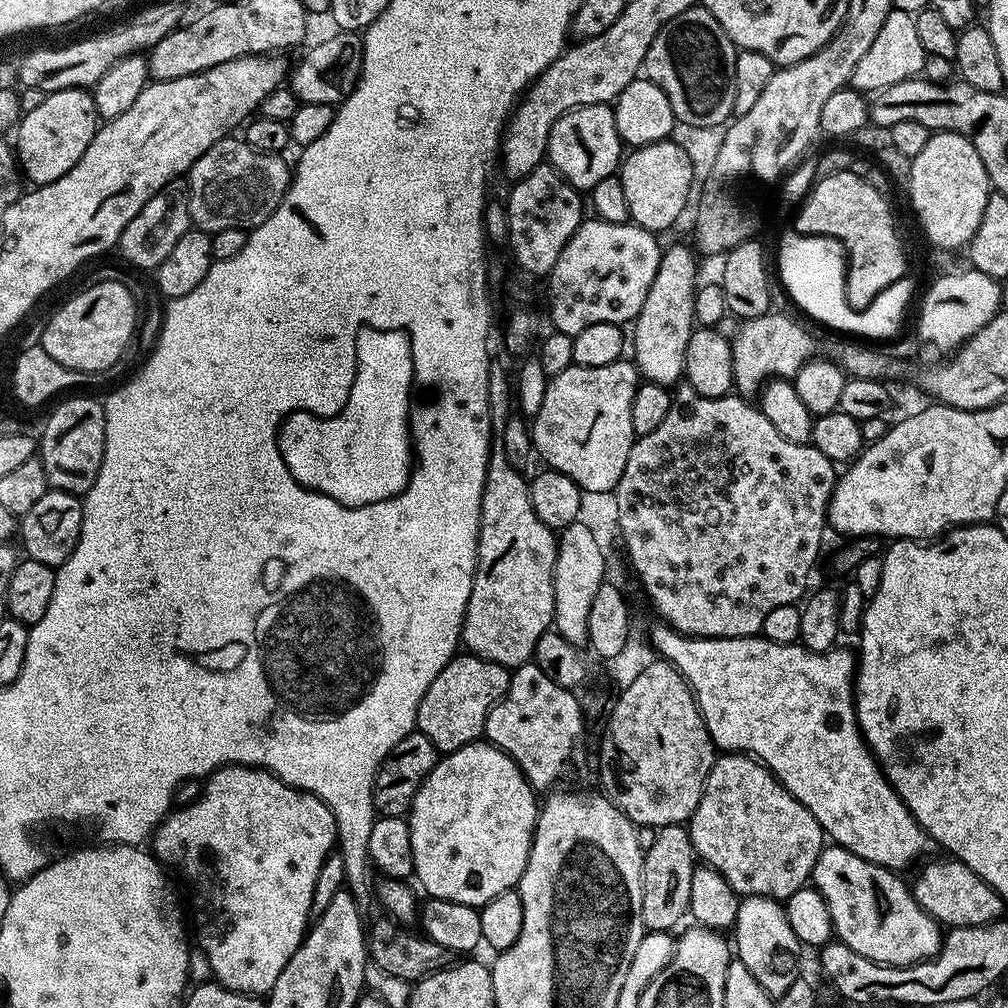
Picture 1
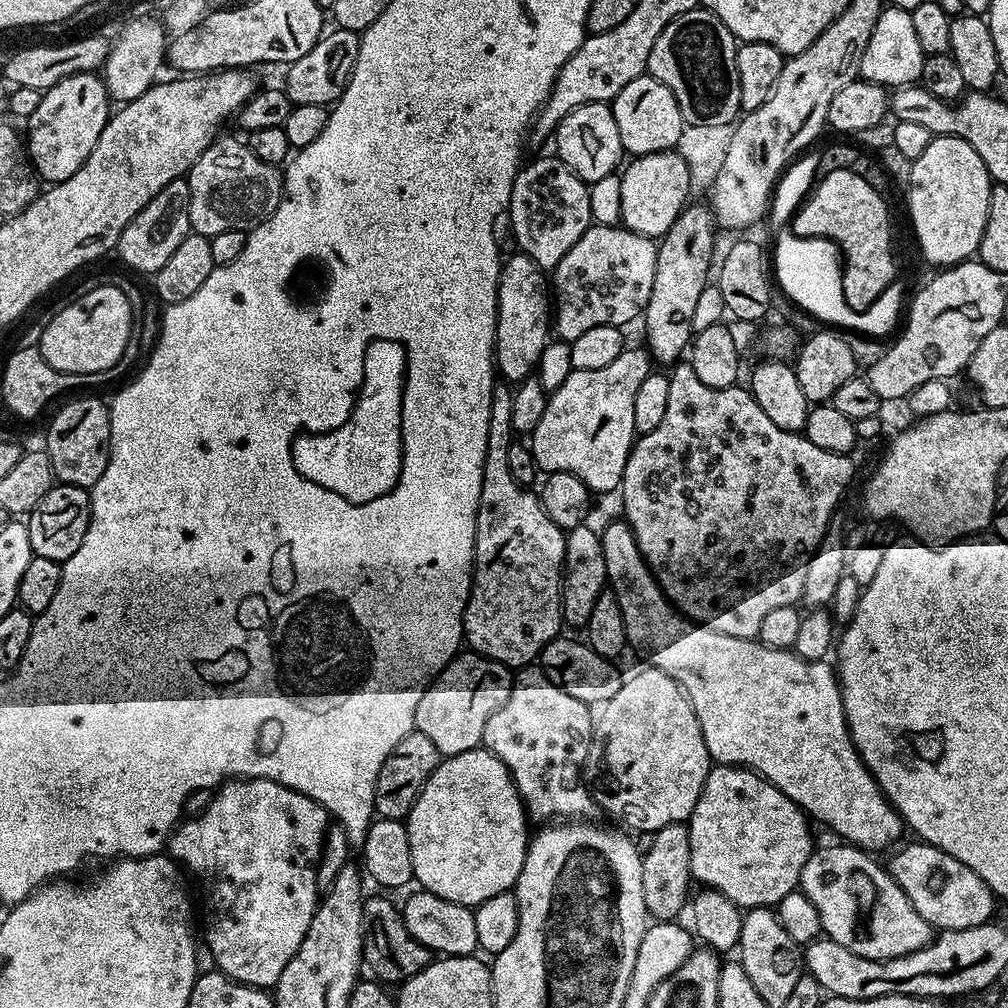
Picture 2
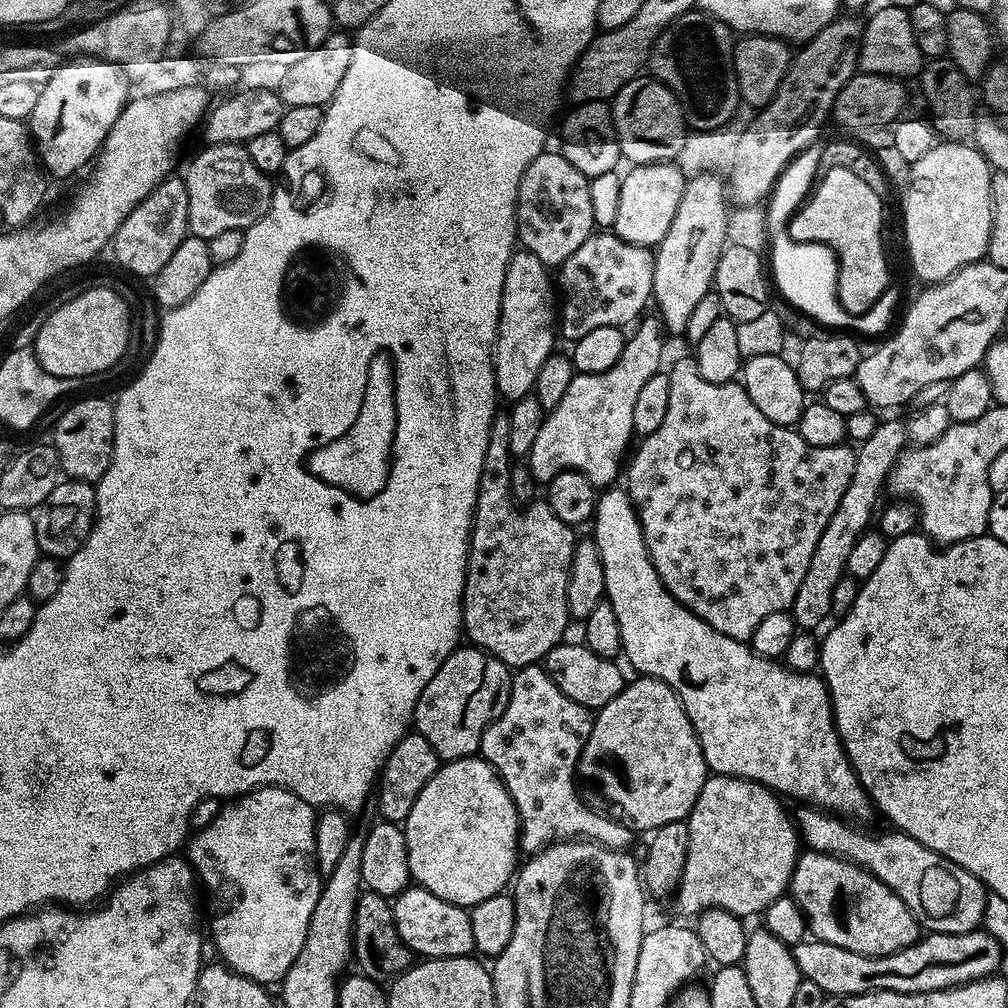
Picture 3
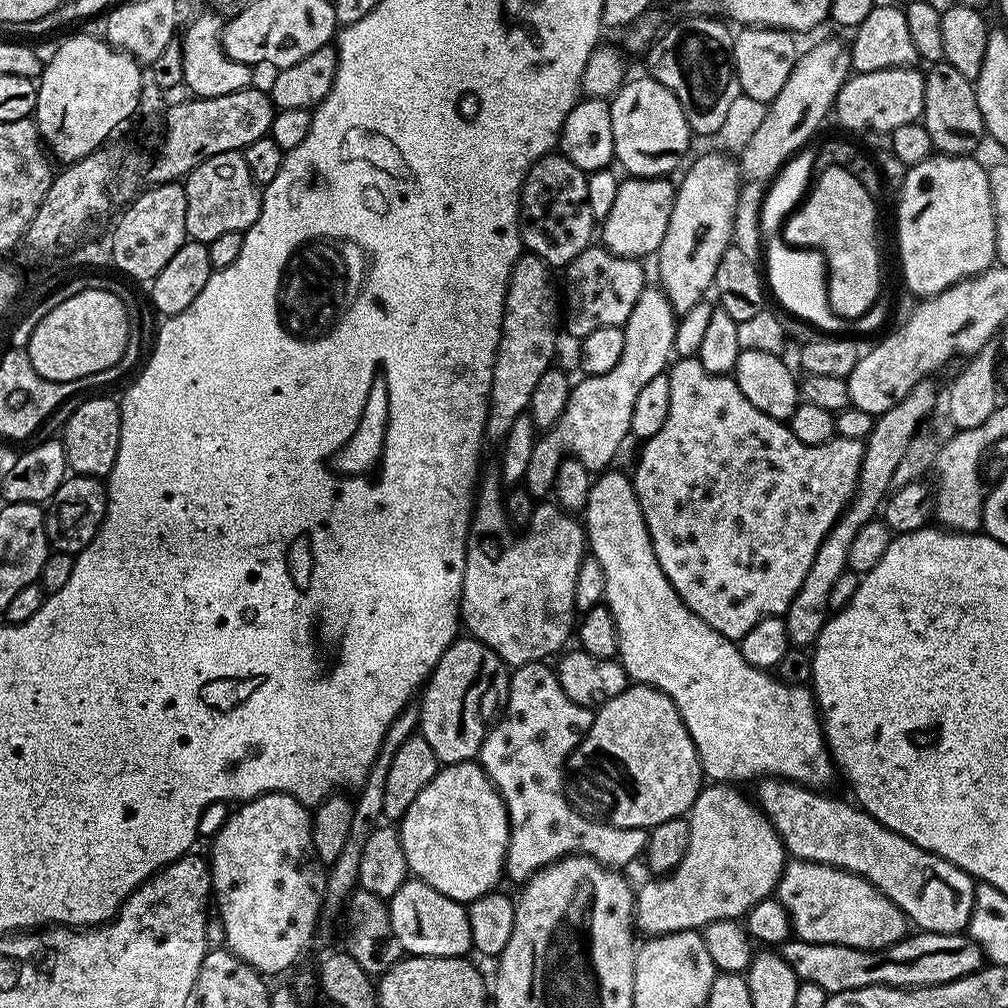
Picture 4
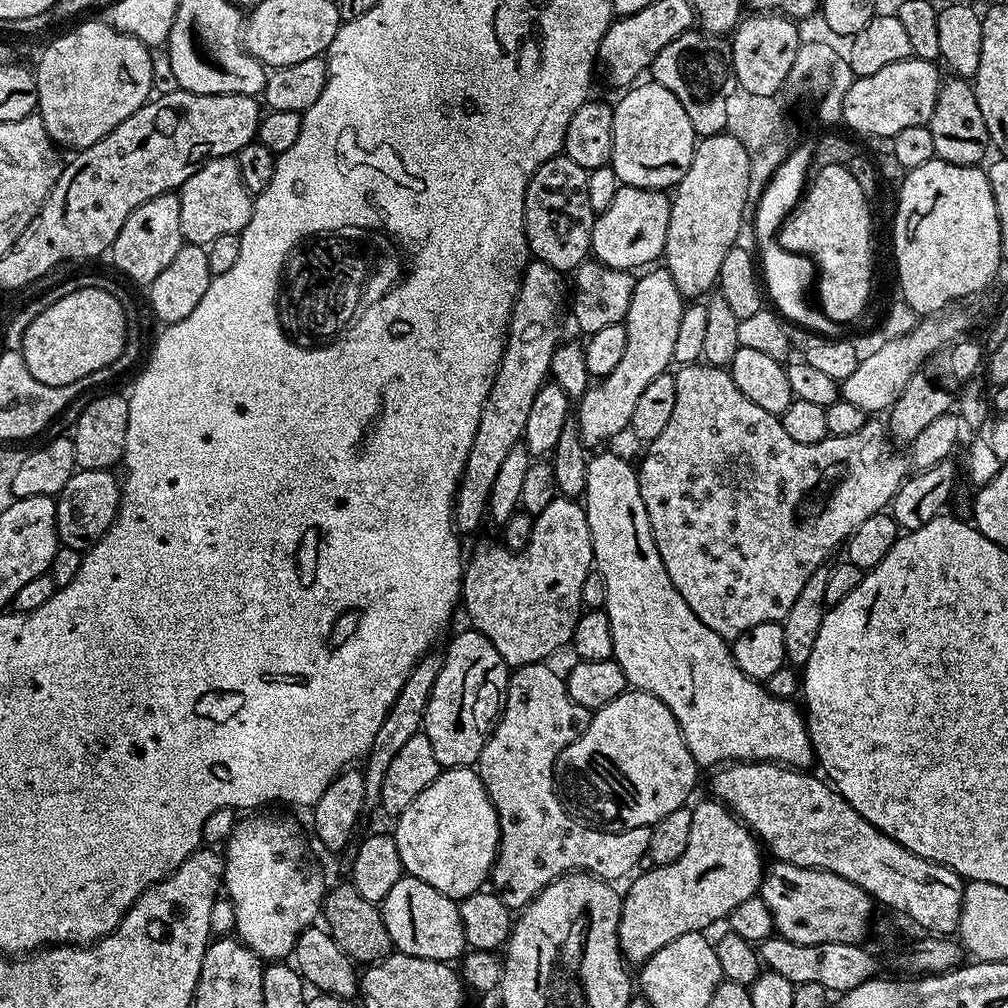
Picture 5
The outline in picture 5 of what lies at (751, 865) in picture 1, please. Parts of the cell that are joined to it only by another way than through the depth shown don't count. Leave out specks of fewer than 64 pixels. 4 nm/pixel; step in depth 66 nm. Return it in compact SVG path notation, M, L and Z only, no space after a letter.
M707 799L692 808L690 838L682 858L678 862L655 865L649 872L640 872L631 881L628 893L623 893L618 942L629 965L644 964L666 942L674 942L682 934L704 932L719 920L720 923L727 921L734 906L759 893L766 871L766 860L760 857L760 841L719 800Z

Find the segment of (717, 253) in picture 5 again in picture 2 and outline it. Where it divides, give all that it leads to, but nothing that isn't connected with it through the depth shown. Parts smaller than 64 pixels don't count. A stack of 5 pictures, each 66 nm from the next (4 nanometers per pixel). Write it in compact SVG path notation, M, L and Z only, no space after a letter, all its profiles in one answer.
M692 202L681 212L680 217L670 226L670 230L664 236L659 237L656 250L656 269L654 270L653 289L650 290L650 298L642 313L644 320L644 336L648 339L647 351L657 365L668 364L672 366L685 355L690 341L694 335L692 323L694 322L694 309L698 306L698 297L702 290L710 283L708 271L713 271L712 247L715 249L718 244L718 232L714 227L712 213L709 205L704 202Z

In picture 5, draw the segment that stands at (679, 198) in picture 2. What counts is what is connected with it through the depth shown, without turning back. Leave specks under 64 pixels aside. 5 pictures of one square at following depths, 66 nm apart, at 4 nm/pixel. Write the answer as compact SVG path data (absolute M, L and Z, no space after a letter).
M617 187L614 202L610 202L608 209L596 217L596 224L592 228L591 255L612 268L635 270L655 265L664 255L671 209L672 202L667 191Z

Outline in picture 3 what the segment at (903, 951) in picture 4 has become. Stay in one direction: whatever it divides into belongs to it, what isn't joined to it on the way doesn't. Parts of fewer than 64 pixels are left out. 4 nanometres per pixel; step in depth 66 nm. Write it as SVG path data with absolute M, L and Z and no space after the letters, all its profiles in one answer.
M983 930L966 934L924 934L910 946L885 956L854 954L842 950L842 946L815 938L805 938L800 944L791 945L791 950L801 977L822 986L828 996L853 996L878 990L929 992L953 988L993 975L999 969L1001 954L1000 943Z

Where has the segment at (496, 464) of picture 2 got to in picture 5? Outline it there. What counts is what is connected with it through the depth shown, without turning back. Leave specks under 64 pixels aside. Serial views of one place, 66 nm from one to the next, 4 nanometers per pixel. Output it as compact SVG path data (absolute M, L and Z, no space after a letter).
M557 495L546 510L535 513L534 534L530 534L530 546L526 550L512 552L503 543L484 540L469 560L467 557L462 572L462 608L472 619L471 627L492 643L509 666L538 664L571 641L584 602L582 586L586 586L586 578L593 571L592 539L584 505L579 499Z

